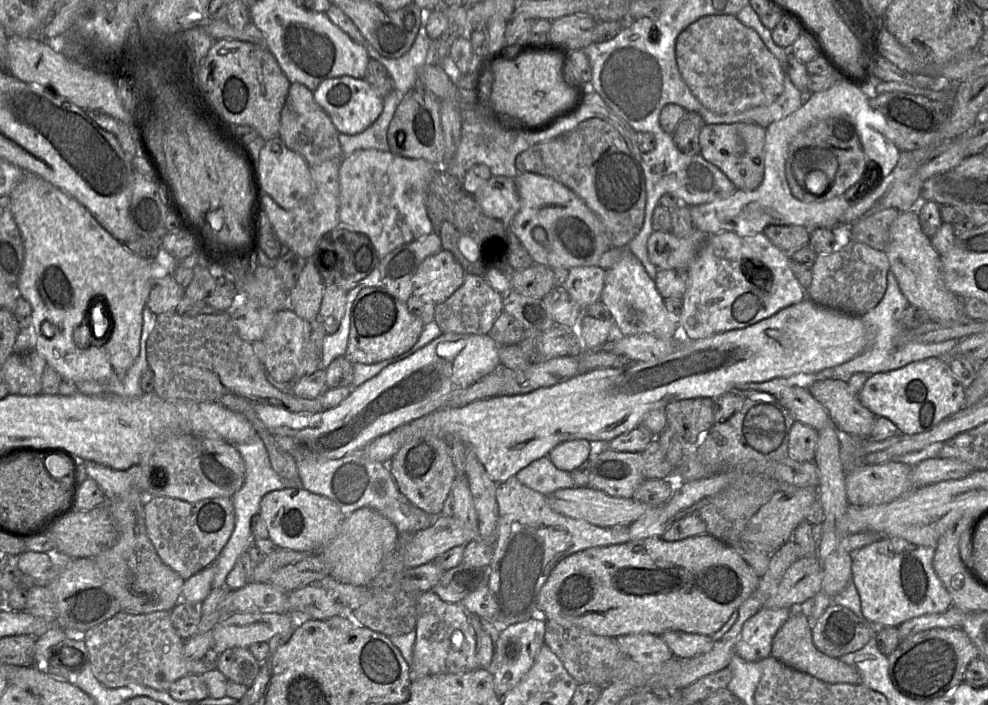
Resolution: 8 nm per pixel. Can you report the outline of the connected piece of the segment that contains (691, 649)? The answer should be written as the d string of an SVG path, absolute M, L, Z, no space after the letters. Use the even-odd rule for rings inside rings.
M668 631L660 635L677 658L692 658L710 651L714 640L711 636Z

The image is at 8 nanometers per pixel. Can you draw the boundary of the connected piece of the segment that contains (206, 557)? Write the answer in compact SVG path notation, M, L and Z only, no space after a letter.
M170 497L148 498L145 504L148 536L162 561L184 580L217 559L235 527L235 510L230 497L187 502Z

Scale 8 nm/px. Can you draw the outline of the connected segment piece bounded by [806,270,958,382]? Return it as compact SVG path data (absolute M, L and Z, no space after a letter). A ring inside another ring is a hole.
M889 270L887 275L887 289L882 300L873 309L862 315L866 330L869 331L869 347L848 362L807 375L808 381L837 379L848 382L851 376L856 373L873 375L880 372L896 370L912 362L921 361L930 357L941 357L956 347L958 340L954 339L931 343L908 342L908 331L911 329L901 328L900 319L909 305L908 300L899 287L895 275Z

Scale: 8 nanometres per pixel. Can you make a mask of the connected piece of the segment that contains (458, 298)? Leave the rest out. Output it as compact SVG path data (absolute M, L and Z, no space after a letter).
M466 274L463 284L447 300L436 305L434 321L443 333L484 335L490 333L503 310L503 297L482 276Z

